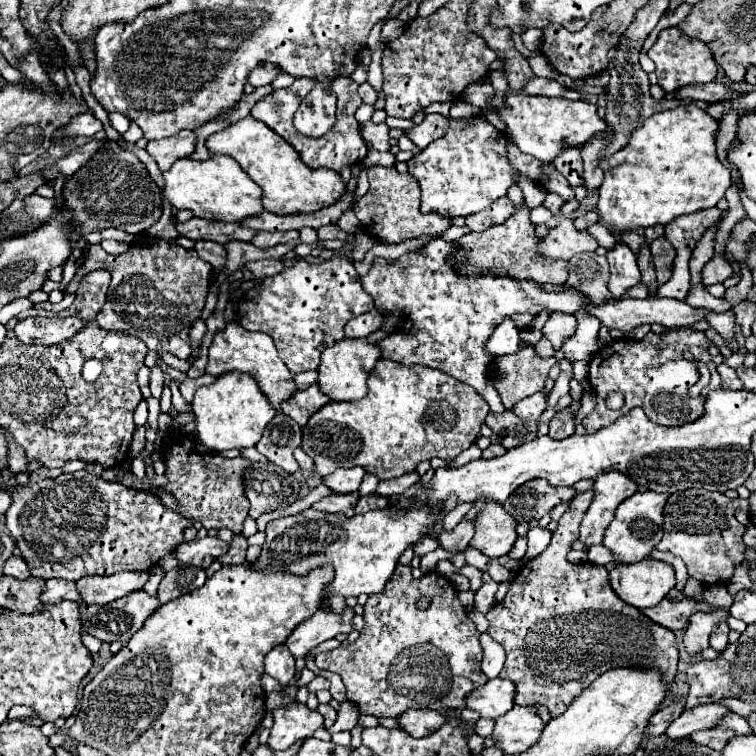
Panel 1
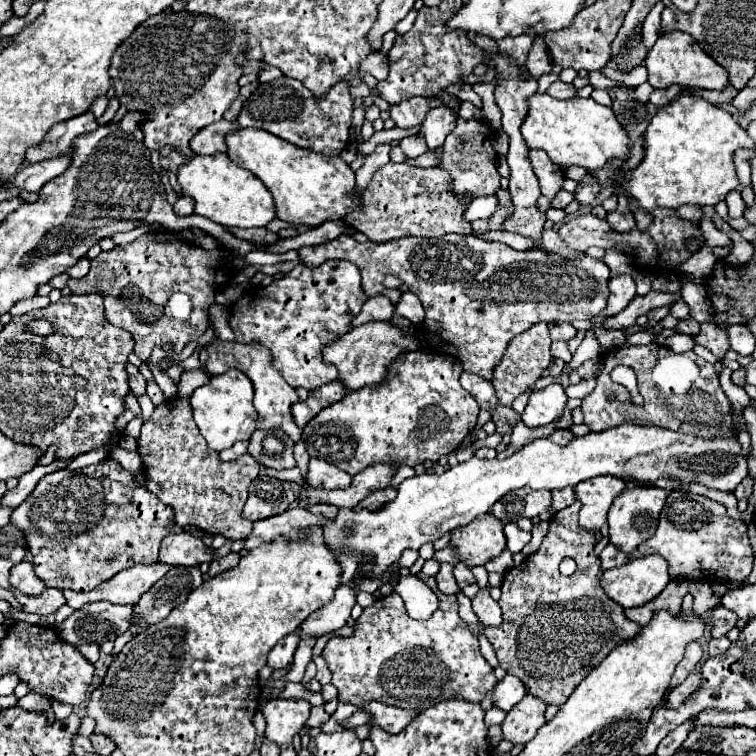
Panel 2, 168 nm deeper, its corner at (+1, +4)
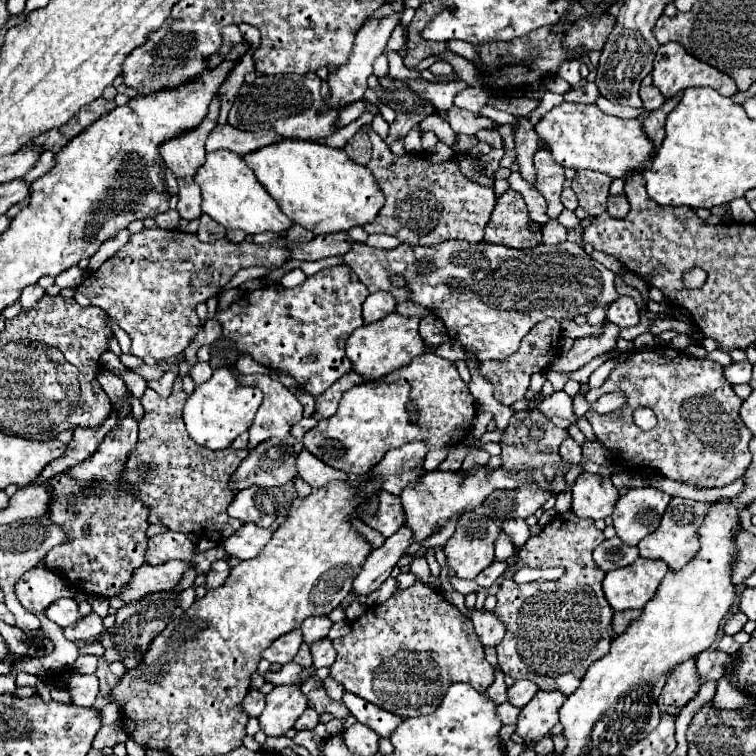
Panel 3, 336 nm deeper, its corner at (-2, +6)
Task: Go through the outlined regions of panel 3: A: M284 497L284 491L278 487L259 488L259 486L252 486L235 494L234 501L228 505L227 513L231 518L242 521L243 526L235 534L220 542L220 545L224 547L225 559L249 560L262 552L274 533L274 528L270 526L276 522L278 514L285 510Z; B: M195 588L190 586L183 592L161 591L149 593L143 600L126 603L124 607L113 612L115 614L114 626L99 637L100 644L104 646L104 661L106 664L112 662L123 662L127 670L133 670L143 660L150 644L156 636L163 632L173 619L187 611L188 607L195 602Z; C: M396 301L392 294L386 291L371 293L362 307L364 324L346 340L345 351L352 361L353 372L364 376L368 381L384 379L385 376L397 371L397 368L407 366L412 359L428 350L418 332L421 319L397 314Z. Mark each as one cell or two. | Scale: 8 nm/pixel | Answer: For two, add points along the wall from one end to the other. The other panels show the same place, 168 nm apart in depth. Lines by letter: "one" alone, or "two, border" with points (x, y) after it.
A: two, border (243, 524), (251, 522), (260, 527), (270, 528)
B: one
C: two, border (394, 312), (388, 313), (377, 321), (364, 323)

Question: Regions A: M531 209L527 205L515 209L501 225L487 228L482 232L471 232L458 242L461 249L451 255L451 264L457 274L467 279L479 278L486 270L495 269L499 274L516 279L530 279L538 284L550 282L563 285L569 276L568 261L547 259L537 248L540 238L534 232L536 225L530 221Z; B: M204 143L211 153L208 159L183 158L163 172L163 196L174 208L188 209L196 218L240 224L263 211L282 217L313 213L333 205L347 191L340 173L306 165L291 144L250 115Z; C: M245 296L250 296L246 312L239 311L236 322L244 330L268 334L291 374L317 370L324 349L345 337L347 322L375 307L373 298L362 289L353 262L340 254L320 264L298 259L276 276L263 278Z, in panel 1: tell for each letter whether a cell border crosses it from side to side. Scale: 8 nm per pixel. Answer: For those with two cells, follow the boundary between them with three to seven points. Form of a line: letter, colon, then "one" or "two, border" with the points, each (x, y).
A: one
B: two, border (211, 155), (229, 155), (239, 165), (262, 190), (261, 203), (264, 210)
C: one

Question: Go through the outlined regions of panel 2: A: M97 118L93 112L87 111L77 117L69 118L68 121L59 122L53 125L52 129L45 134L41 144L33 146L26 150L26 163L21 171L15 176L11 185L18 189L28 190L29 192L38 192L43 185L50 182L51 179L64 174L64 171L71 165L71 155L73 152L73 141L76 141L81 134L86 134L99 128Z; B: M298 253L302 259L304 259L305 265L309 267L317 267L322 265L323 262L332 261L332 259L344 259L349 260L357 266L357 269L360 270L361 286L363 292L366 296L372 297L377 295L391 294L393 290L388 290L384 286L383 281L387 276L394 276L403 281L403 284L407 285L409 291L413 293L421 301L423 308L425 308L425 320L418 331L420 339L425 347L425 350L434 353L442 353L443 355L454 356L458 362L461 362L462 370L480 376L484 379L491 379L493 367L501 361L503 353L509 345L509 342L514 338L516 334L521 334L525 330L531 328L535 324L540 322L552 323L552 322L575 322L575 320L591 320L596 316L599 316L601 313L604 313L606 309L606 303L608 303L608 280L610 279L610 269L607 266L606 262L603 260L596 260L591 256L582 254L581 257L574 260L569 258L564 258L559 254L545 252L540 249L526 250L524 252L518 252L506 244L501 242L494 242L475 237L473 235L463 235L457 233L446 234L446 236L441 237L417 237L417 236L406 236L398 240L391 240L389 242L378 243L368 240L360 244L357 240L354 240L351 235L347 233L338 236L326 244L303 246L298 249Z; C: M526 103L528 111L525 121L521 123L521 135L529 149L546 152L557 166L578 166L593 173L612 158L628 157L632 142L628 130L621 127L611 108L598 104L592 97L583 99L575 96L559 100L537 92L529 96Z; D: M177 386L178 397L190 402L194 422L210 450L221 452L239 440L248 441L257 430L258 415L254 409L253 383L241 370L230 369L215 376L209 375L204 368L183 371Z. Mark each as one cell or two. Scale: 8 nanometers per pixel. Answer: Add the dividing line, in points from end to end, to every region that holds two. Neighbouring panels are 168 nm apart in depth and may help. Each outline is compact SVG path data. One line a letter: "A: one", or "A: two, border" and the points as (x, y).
A: two, border (69, 155), (62, 153), (46, 160), (26, 163)
B: one
C: one
D: two, border (211, 376), (206, 383), (200, 385), (190, 395), (190, 399)

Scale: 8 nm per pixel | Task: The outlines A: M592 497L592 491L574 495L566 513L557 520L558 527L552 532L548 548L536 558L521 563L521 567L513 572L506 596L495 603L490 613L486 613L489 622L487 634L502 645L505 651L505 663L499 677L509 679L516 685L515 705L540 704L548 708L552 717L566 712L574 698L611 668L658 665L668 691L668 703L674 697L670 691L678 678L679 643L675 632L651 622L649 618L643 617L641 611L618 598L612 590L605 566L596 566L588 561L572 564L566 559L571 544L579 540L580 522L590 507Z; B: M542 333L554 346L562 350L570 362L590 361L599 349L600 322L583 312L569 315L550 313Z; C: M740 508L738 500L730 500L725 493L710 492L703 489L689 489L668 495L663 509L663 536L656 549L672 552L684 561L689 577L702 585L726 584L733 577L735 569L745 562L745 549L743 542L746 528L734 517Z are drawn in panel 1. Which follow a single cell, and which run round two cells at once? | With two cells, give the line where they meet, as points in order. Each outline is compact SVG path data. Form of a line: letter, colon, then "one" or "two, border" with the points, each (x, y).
A: one
B: two, border (575, 315), (574, 317), (577, 322), (575, 332), (563, 342), (561, 349)
C: one

